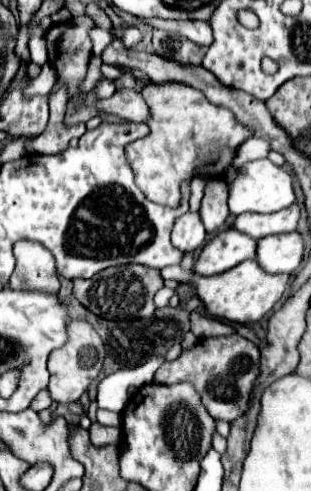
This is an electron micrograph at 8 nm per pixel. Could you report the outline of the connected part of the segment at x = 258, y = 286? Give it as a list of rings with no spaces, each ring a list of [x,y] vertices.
[[[249,259],[249,261],[243,261],[241,265],[235,265],[233,269],[225,271],[225,273],[219,273],[219,275],[199,276],[195,275],[193,271],[187,271],[183,268],[166,267],[161,271],[161,276],[164,280],[175,279],[179,283],[189,283],[195,287],[197,291],[197,297],[201,299],[207,315],[213,315],[217,319],[227,319],[227,321],[233,321],[233,323],[255,323],[259,321],[263,315],[267,315],[273,305],[281,299],[281,295],[285,293],[291,277],[285,275],[285,273],[279,273],[279,275],[269,275],[265,273],[257,261]]]

